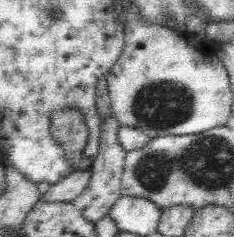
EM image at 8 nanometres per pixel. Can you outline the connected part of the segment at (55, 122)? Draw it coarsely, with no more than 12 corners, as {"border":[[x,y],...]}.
{"border":[[78,110],[55,112],[51,131],[74,171],[92,166],[81,155],[87,129]]}

